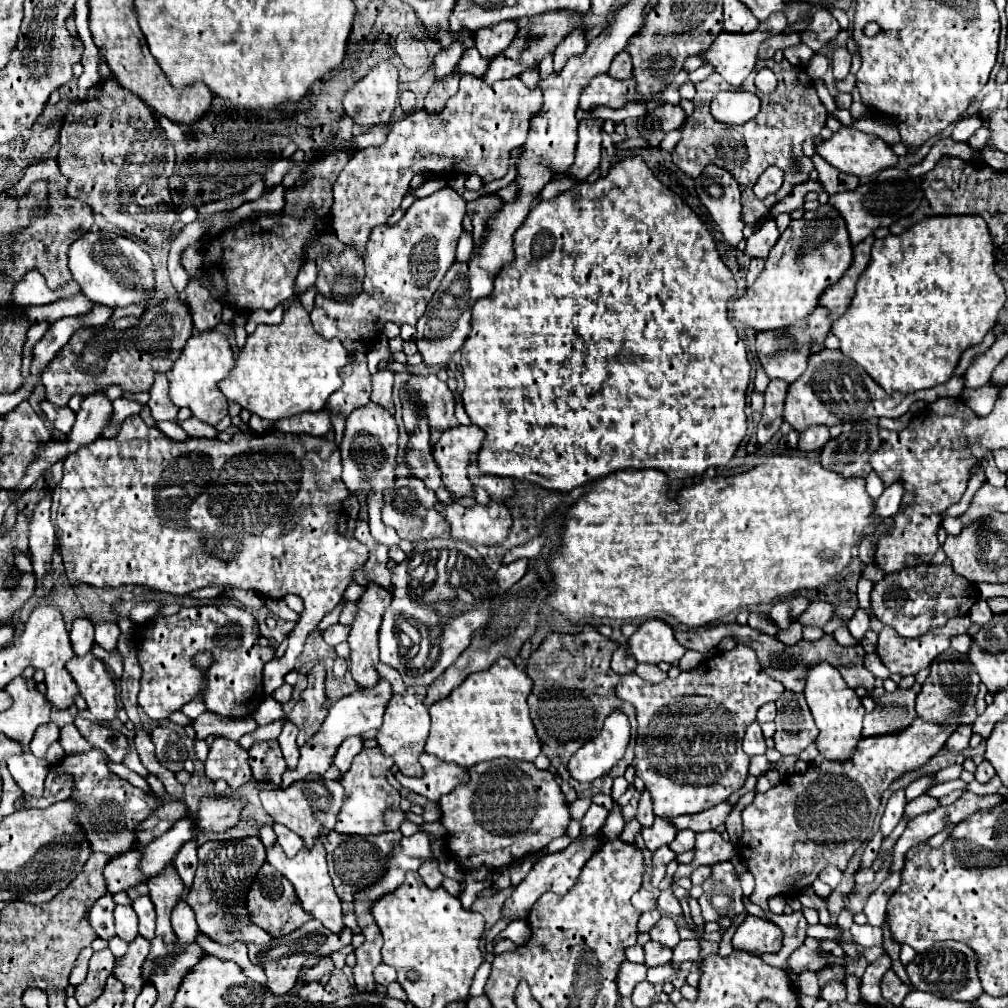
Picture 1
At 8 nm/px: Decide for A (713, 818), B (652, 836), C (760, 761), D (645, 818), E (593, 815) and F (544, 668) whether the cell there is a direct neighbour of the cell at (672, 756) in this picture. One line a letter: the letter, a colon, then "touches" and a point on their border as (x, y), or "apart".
A: touches (690, 814)
B: touches (662, 817)
C: touches (749, 765)
D: touches (652, 801)
E: apart
F: touches (615, 691)

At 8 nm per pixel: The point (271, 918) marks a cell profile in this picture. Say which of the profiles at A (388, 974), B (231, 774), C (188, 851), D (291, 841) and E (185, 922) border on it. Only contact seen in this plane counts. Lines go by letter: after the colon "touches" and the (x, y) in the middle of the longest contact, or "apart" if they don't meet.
A: apart
B: apart
C: apart
D: apart
E: apart

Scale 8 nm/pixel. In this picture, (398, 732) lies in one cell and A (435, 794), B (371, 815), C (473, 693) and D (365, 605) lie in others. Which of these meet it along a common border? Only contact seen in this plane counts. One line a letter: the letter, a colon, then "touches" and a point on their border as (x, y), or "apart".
A: touches (421, 767)
B: touches (385, 754)
C: touches (429, 727)
D: touches (377, 670)

